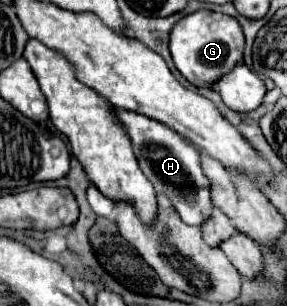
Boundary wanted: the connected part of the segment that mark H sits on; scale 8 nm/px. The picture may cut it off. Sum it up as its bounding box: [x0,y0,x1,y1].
[116,111,210,225]

